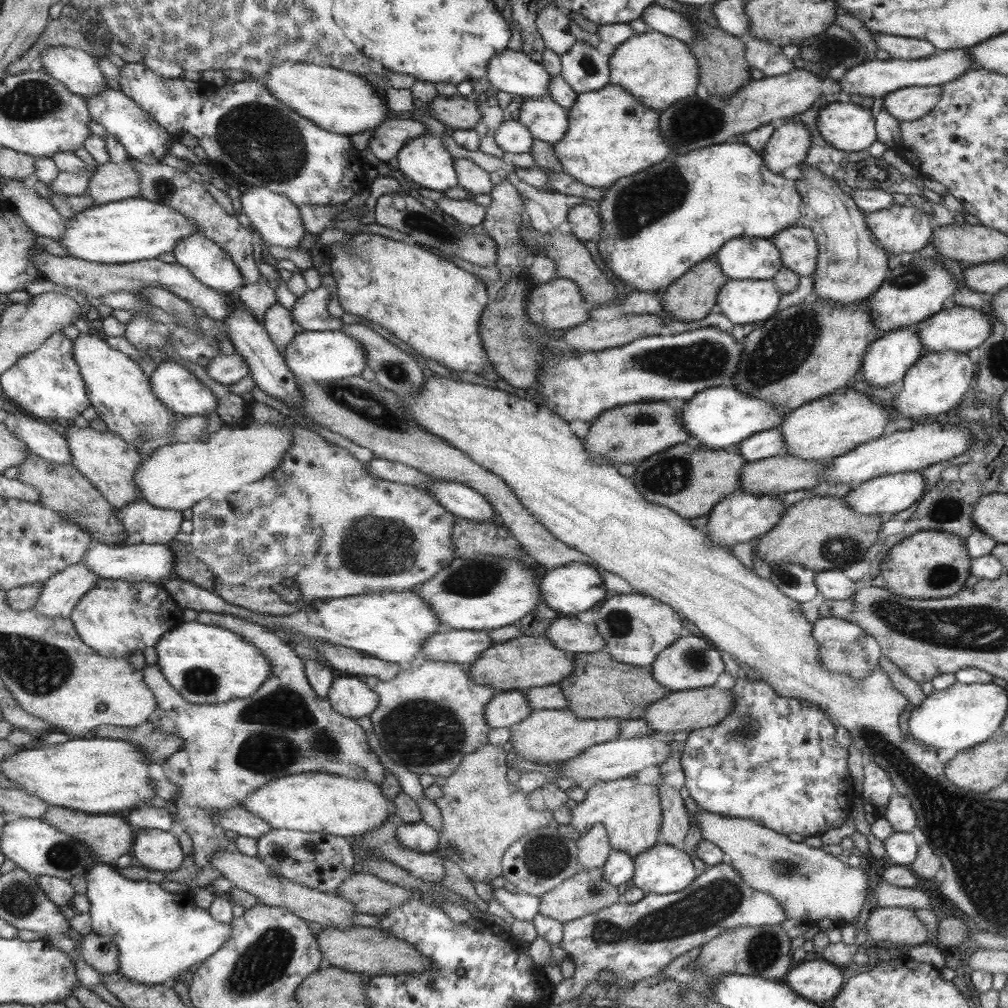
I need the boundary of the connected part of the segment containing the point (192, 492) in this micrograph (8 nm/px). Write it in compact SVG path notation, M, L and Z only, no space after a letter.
M249 419L242 426L223 424L208 434L206 442L172 443L155 448L149 457L143 458L133 480L137 498L161 509L187 510L211 490L235 492L243 484L264 479L280 466L291 444L292 433L273 424L256 424Z

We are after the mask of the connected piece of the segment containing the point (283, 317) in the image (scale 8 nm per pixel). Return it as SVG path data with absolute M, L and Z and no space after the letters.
M275 302L265 311L263 324L269 338L276 345L277 350L283 354L285 346L295 336L295 324L292 322L291 312Z

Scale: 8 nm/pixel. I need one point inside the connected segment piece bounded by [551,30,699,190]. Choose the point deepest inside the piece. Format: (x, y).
(612, 133)

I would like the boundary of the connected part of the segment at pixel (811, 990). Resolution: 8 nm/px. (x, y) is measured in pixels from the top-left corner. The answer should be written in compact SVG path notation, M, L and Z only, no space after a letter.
M823 960L802 961L785 976L785 984L805 1000L823 1002L831 1000L843 984L841 972Z

